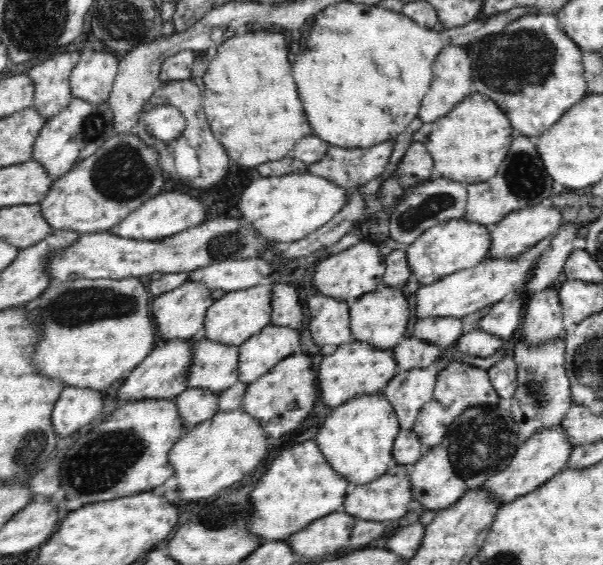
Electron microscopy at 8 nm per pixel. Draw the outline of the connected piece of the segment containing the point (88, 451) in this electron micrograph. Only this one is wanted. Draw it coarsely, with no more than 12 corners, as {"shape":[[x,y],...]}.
{"shape":[[171,399],[120,403],[62,456],[68,502],[165,487]]}

